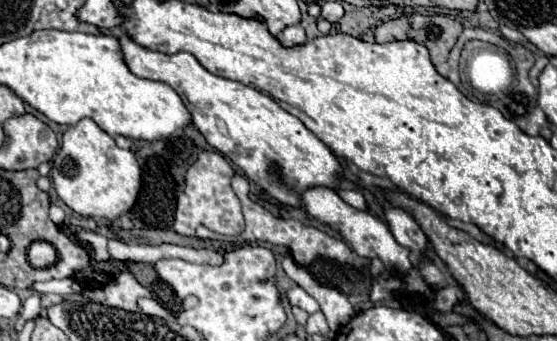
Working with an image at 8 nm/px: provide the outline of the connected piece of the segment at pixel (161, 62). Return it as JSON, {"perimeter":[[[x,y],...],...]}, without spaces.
{"perimeter":[[[123,33],[119,37],[119,45],[121,45],[123,61],[127,63],[127,67],[133,75],[143,77],[143,79],[161,81],[161,83],[167,83],[171,89],[175,89],[185,99],[185,107],[191,111],[193,125],[203,133],[207,143],[213,149],[217,149],[221,155],[229,157],[239,169],[243,169],[243,173],[251,181],[261,185],[277,201],[287,203],[287,205],[299,205],[301,203],[299,193],[303,189],[315,187],[315,185],[323,185],[323,187],[335,187],[337,185],[335,177],[341,171],[337,157],[297,117],[293,117],[291,113],[281,109],[269,95],[255,91],[255,89],[251,89],[239,81],[229,81],[229,79],[223,79],[223,77],[209,73],[191,53],[185,53],[185,51],[173,53],[173,55],[151,51],[147,47],[135,43],[127,33]]]}

